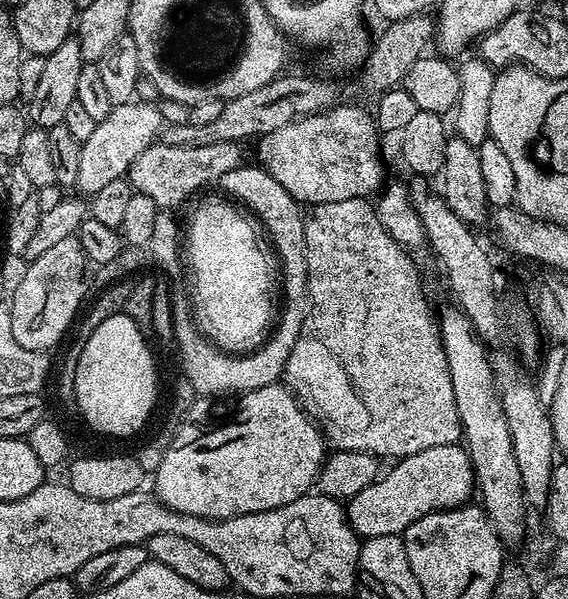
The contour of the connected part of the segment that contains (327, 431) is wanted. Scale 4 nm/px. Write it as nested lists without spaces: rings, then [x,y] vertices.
[[[367,198],[347,199],[317,203],[307,212],[306,229],[306,265],[308,266],[308,298],[310,310],[305,314],[304,324],[298,341],[284,366],[283,382],[296,396],[304,411],[322,428],[322,434],[337,451],[365,451],[388,461],[404,459],[407,455],[422,453],[422,449],[434,449],[434,445],[460,443],[462,428],[458,417],[458,405],[454,401],[454,385],[450,381],[450,365],[446,365],[446,353],[440,340],[440,325],[434,314],[434,307],[428,304],[428,295],[424,292],[424,283],[420,280],[420,271],[411,259],[403,243],[394,241],[382,225],[375,206]]]

